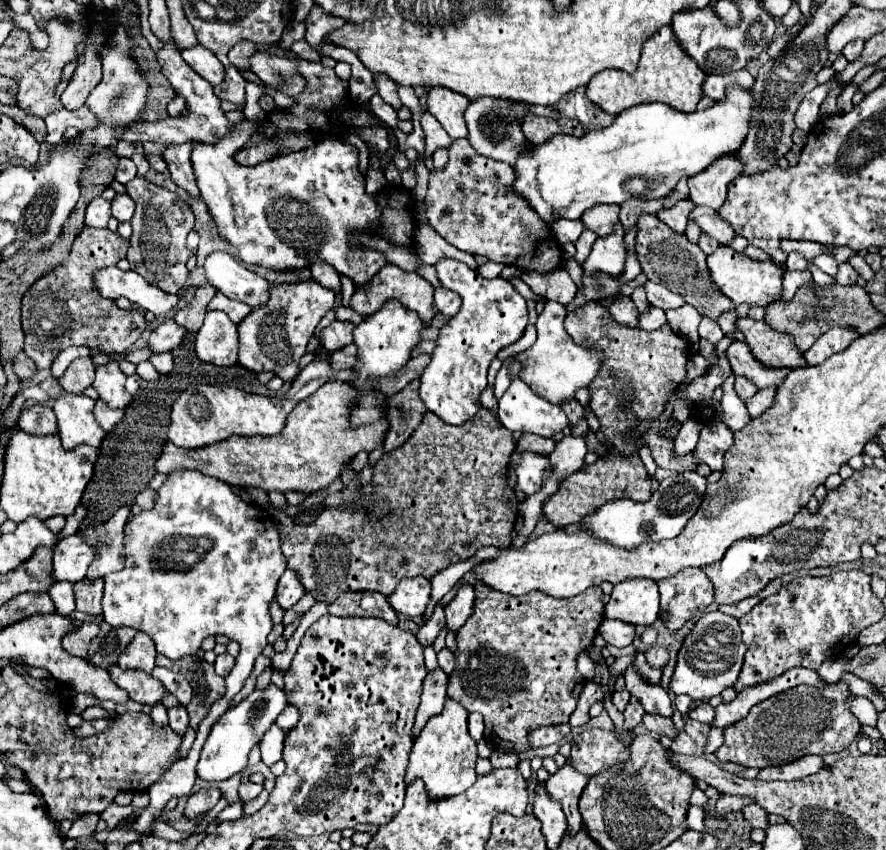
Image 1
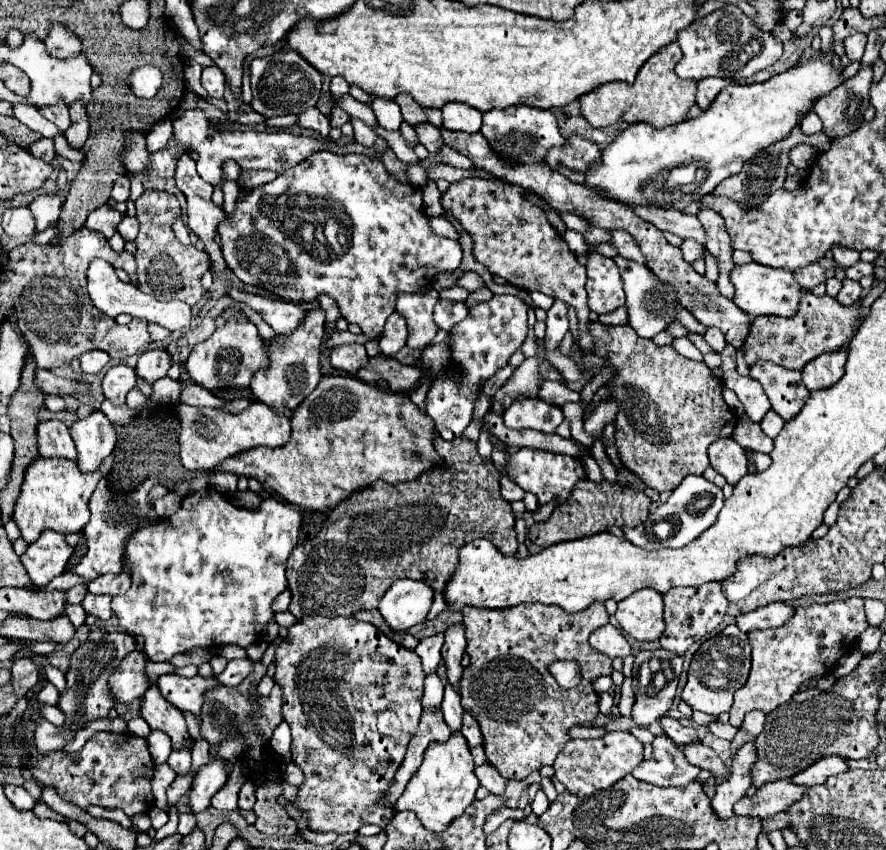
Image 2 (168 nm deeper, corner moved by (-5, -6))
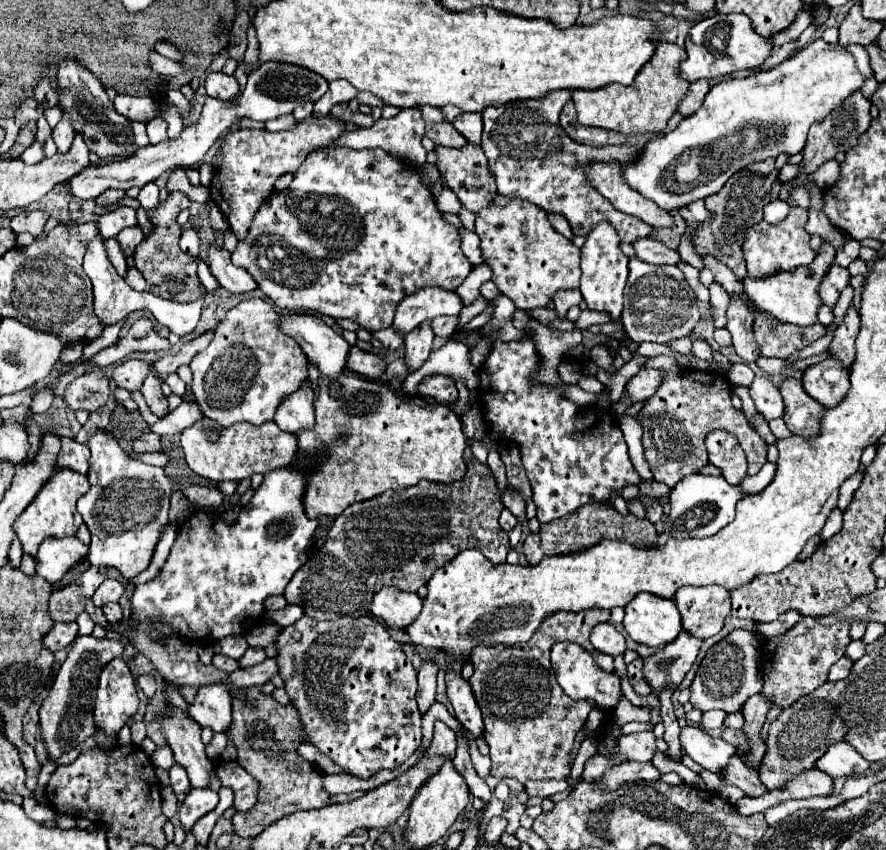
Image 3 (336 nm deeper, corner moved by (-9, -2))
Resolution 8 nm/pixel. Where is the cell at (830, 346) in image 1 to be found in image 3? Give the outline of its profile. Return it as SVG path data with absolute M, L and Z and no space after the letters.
M829 357L805 369L803 387L821 405L833 407L849 389L849 371L843 367L843 363L837 363L837 359Z

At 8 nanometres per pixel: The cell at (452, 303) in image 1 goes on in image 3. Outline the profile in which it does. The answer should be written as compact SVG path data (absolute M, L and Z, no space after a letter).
M441 315L431 321L433 333L439 337L451 337L455 333L457 325L459 325L459 317L449 317L449 315Z

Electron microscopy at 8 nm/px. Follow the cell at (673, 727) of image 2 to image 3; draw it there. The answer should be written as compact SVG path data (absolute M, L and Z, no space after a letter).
M697 725L683 727L679 739L681 739L683 751L695 763L699 763L701 767L705 767L717 775L729 763L729 757L735 753L735 749L729 743L725 743L719 737L711 737Z

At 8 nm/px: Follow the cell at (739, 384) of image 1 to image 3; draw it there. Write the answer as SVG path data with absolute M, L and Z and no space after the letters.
M757 375L749 387L751 399L757 407L757 411L767 419L777 419L783 417L783 399L779 395L779 389L773 385L773 381L769 377Z

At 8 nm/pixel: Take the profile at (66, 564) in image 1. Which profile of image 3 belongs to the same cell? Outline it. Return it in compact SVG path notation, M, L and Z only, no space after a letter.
M97 429L87 445L91 449L87 471L91 489L77 501L77 509L91 531L87 559L91 565L115 567L125 579L133 579L149 567L159 531L169 521L169 497L175 487L161 467L131 459L117 437L105 429Z

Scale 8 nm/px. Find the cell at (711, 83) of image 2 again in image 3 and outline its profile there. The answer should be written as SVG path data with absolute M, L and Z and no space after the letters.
M701 79L701 81L693 81L691 83L691 87L689 87L689 93L687 93L687 97L679 103L679 113L683 113L685 117L689 117L689 115L693 115L701 105L703 105L703 101L705 101L705 95L709 93L709 89L711 89L711 85L709 85L709 79Z

